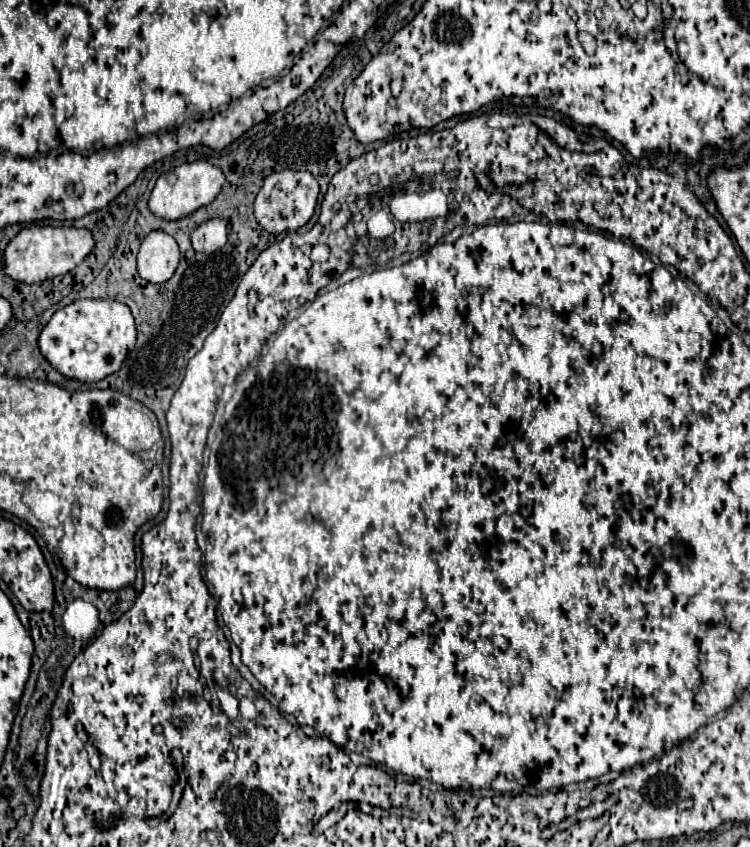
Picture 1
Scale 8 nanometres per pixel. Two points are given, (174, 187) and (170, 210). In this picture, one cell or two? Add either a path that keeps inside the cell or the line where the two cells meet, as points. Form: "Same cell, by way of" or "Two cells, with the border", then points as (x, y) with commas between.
Same cell, by way of (175, 199)

